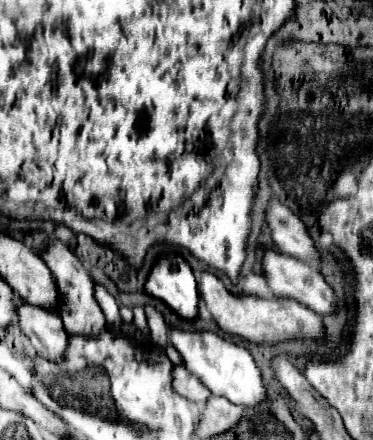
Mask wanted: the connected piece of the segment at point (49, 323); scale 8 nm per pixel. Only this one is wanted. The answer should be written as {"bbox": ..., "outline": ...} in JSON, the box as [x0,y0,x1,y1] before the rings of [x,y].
{"bbox":[18,304,68,362],"outline":[[[20,304],[18,320],[22,332],[30,338],[36,356],[48,362],[64,362],[64,352],[68,348],[68,332],[54,310],[44,310],[40,306]]]}

